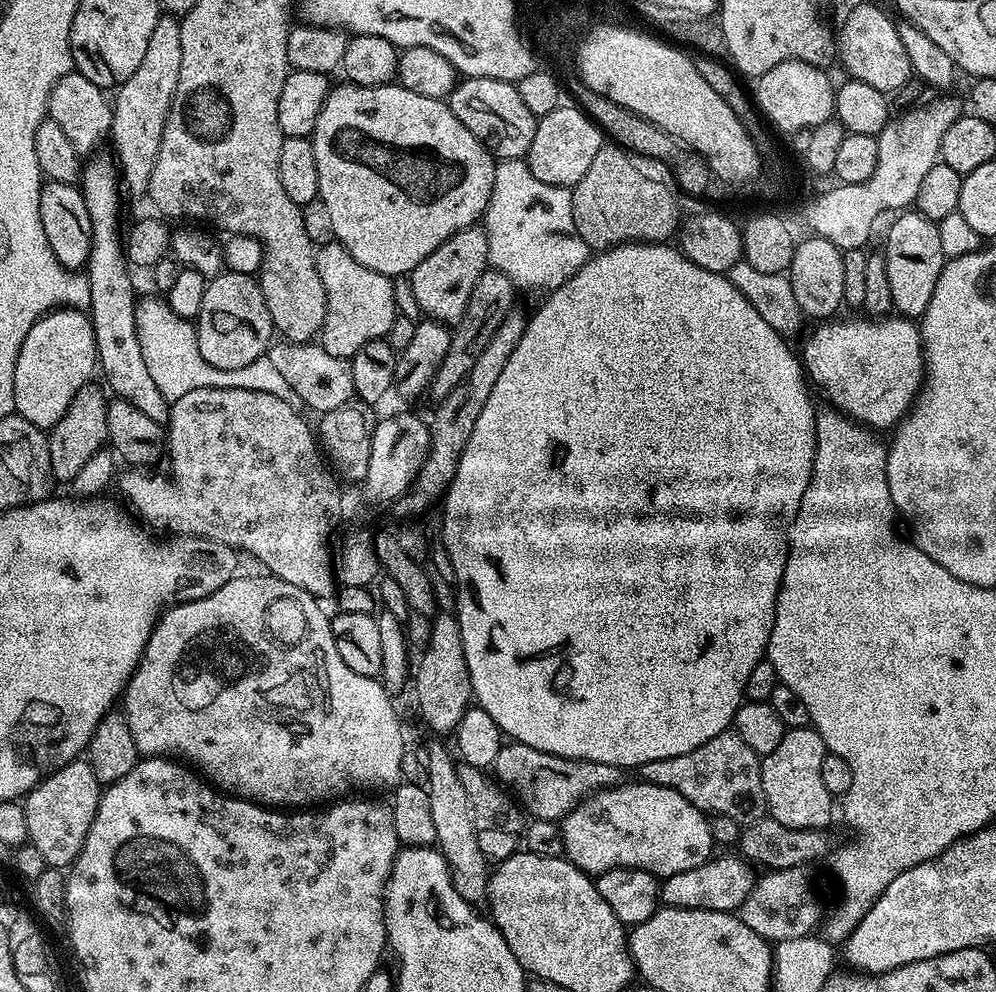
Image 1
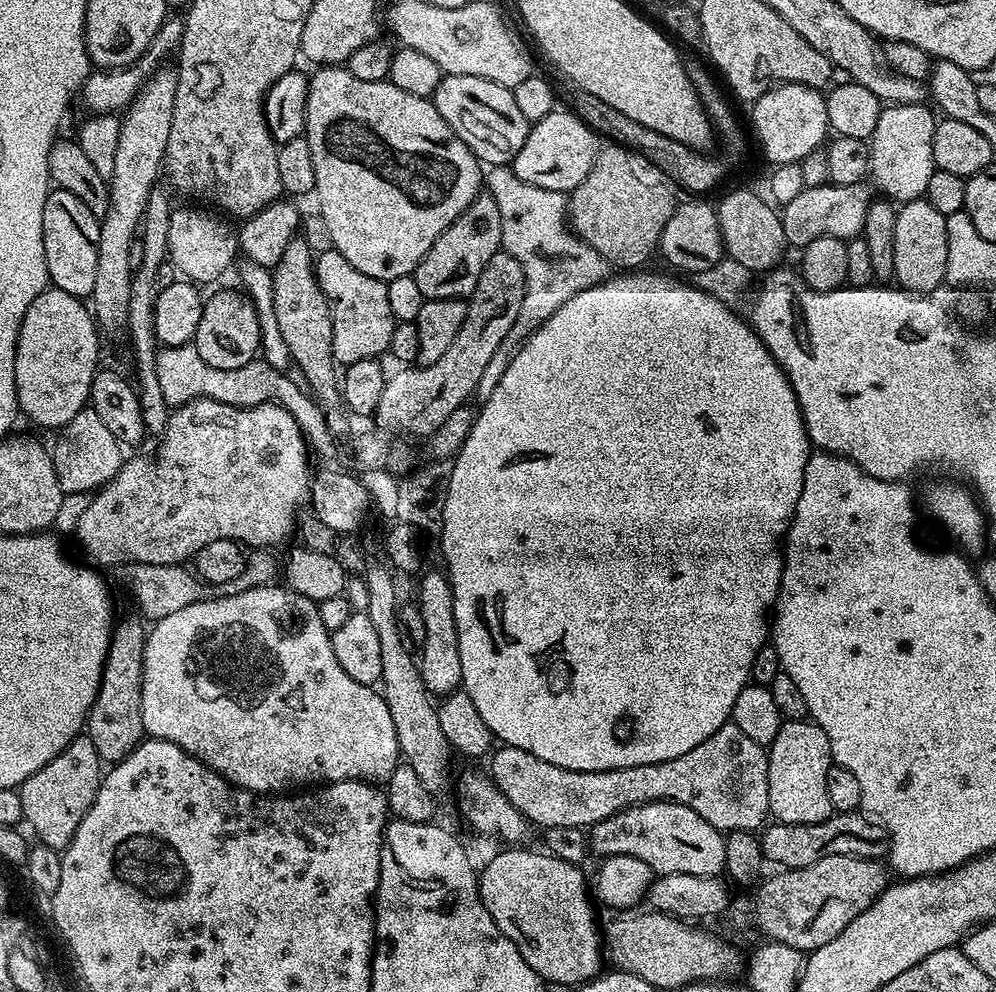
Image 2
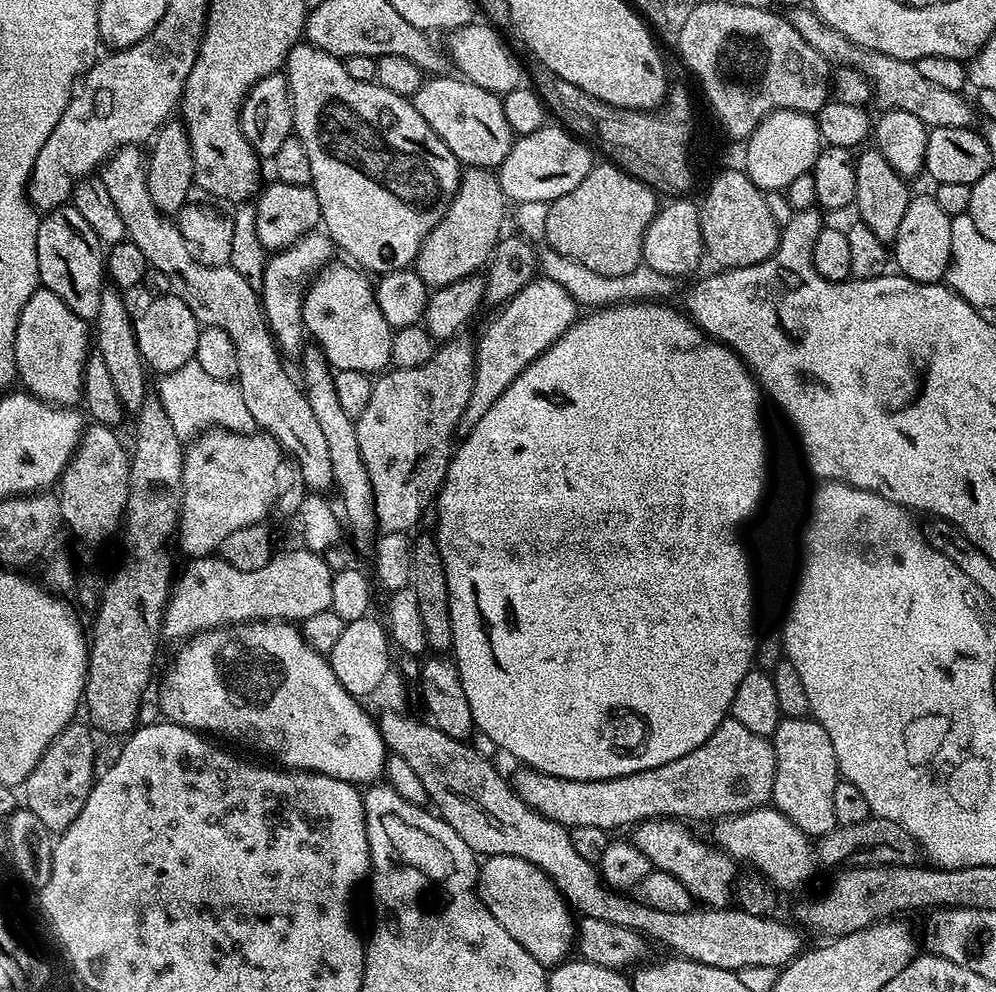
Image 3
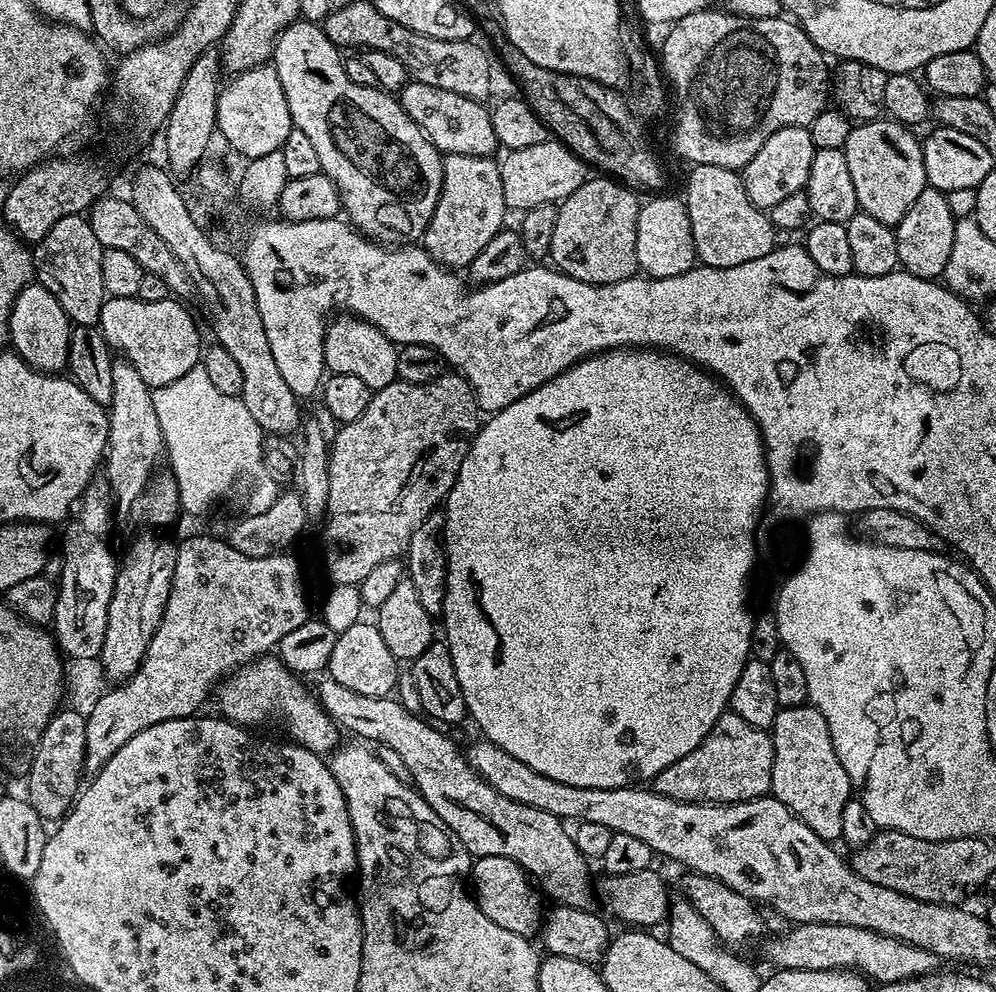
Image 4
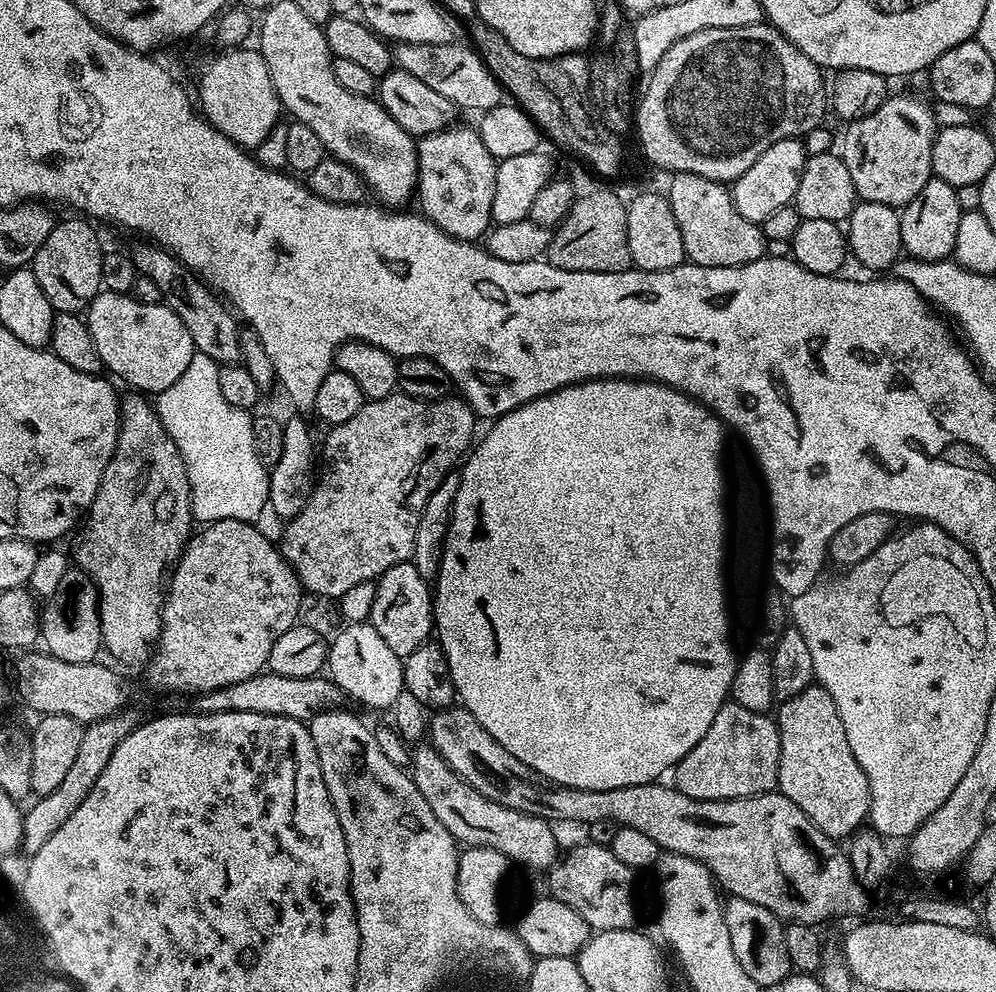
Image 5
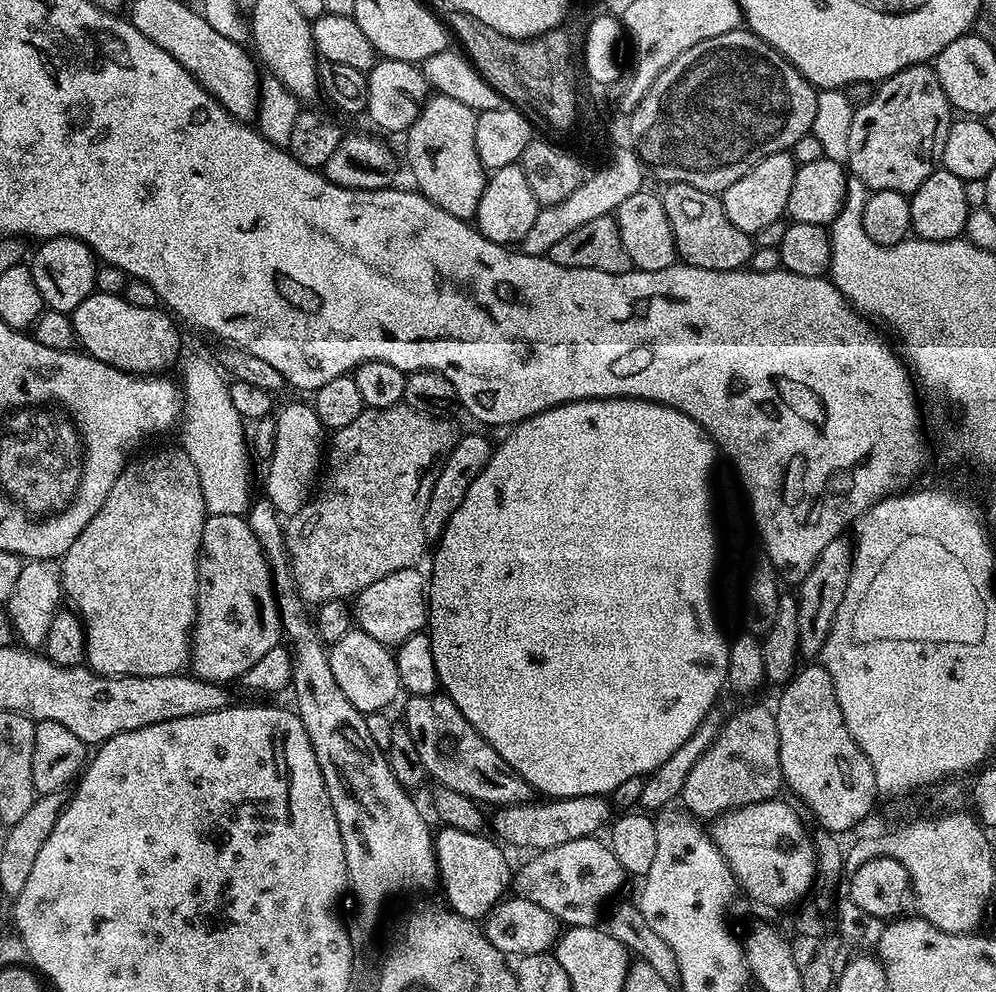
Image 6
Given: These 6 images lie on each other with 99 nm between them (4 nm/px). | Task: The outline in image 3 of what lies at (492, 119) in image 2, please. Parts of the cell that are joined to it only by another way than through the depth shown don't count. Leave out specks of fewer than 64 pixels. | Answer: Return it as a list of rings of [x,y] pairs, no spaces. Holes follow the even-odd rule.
[[[436,74],[425,79],[424,85],[410,99],[422,118],[430,122],[438,138],[450,146],[461,165],[496,170],[506,154],[510,154],[514,133],[510,122],[506,122],[504,101],[497,93],[456,74]]]

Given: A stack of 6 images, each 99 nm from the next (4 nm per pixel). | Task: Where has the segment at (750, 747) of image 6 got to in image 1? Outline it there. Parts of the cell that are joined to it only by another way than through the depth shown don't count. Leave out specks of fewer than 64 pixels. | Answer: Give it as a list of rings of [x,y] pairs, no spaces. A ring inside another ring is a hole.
[[[735,730],[714,734],[710,742],[690,750],[690,754],[678,754],[678,758],[658,758],[641,764],[638,776],[651,784],[678,790],[686,802],[705,814],[729,816],[737,822],[755,822],[765,815],[768,803],[762,790],[760,777],[761,757],[757,756]],[[508,742],[498,750],[494,776],[519,801],[529,817],[560,822],[587,796],[593,796],[604,788],[616,787],[625,779],[626,772],[602,762],[571,760],[558,754],[534,750],[534,746]]]

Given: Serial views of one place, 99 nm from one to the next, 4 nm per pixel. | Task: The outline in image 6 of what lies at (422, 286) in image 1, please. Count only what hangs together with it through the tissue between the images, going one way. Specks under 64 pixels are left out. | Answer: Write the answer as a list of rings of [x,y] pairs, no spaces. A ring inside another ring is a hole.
[[[436,94],[429,99],[420,112],[420,116],[408,127],[408,168],[416,179],[415,187],[434,206],[446,210],[459,220],[471,221],[478,210],[478,202],[482,202],[482,190],[486,179],[486,169],[478,158],[474,146],[474,126],[478,113],[470,106],[462,106],[462,102],[454,102],[454,98]]]

